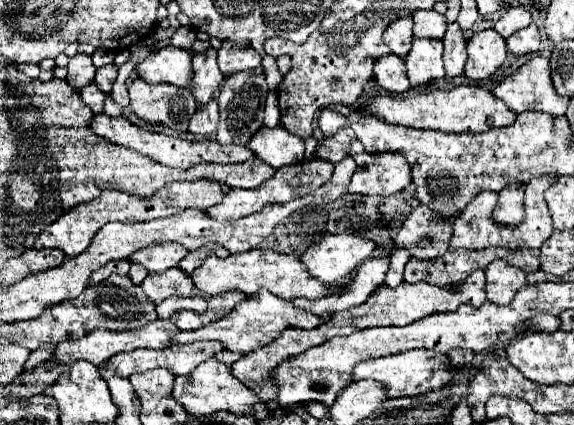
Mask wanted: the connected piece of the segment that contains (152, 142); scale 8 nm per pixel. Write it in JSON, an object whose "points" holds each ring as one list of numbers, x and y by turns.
{"points":[[105,113,95,115,93,123,91,123,91,131,95,131,99,137,107,139,109,143,133,149,149,159,153,159,155,163,161,163,165,167,179,167,179,169,189,169,197,163,219,163,219,165,227,165,227,163,243,163,251,157,255,157,255,153,249,147,239,147,239,145,219,145,213,139,207,141,183,141,179,137,173,135,163,135,163,133,149,133,143,131,141,127,133,125,131,121,127,121,125,117,107,117]]}

